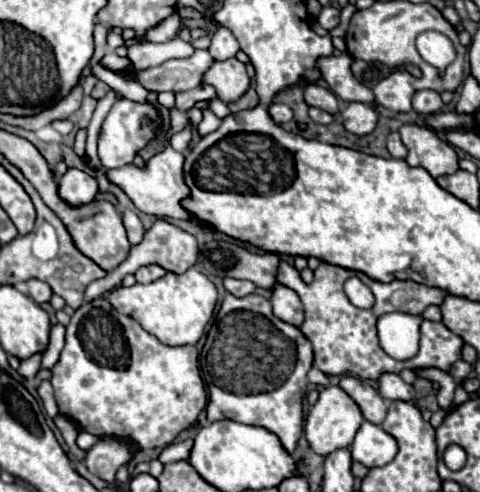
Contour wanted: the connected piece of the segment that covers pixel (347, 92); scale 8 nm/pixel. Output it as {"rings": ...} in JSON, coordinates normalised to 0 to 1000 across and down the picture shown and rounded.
{"rings":[[[713,108],[704,116],[679,116],[663,124],[663,140],[671,144],[671,157],[683,173],[683,181],[704,193],[717,205],[750,205],[763,213],[783,213],[775,181],[758,177],[729,152],[729,128],[733,116],[725,108]]]}

